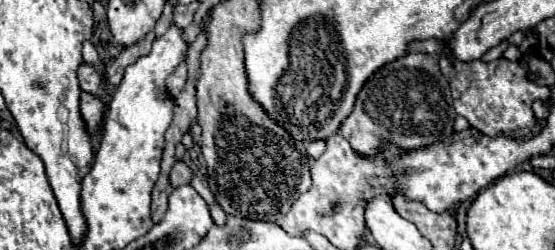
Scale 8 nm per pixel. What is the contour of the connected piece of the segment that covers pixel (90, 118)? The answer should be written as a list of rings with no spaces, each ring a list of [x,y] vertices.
[[[83,93],[81,95],[81,115],[87,123],[87,129],[89,133],[95,133],[101,117],[103,117],[103,101],[95,95],[89,95],[89,93]]]

